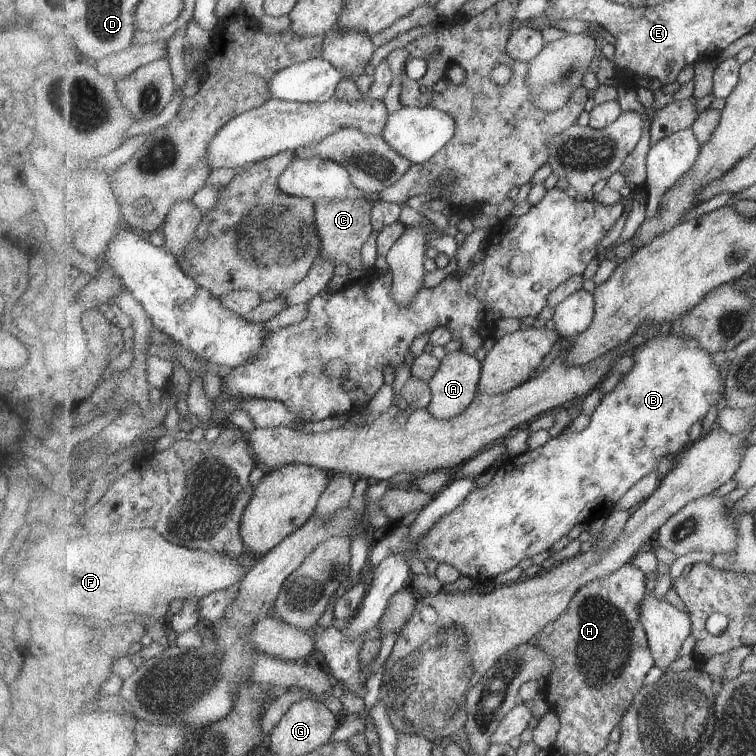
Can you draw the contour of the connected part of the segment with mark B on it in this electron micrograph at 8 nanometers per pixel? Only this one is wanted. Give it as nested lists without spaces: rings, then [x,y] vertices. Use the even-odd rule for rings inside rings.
[[[671,330],[667,334],[661,334],[651,339],[645,345],[642,345],[642,347],[635,349],[632,357],[635,361],[635,366],[627,374],[623,375],[612,391],[609,391],[603,397],[601,404],[599,404],[597,410],[590,417],[590,422],[585,429],[581,432],[573,432],[573,430],[567,429],[561,436],[550,438],[544,445],[534,450],[527,451],[521,454],[521,456],[515,456],[515,458],[510,456],[507,460],[502,461],[489,484],[483,488],[475,488],[459,508],[455,508],[451,514],[447,514],[445,518],[441,518],[427,532],[427,536],[421,538],[416,556],[422,561],[432,559],[436,560],[439,564],[455,566],[462,576],[476,579],[478,583],[482,580],[492,580],[495,576],[499,576],[499,574],[515,568],[523,560],[549,550],[555,542],[561,540],[563,536],[567,536],[577,524],[588,524],[589,526],[598,518],[604,520],[613,512],[613,507],[625,496],[625,492],[629,488],[633,488],[641,478],[645,478],[651,472],[657,472],[657,466],[659,466],[661,458],[671,456],[670,454],[677,454],[677,452],[683,452],[685,446],[691,442],[691,438],[689,438],[691,426],[697,421],[702,422],[705,414],[711,410],[711,406],[716,406],[721,395],[722,397],[725,396],[724,392],[721,392],[721,374],[719,374],[718,364],[713,362],[713,356],[699,344],[699,340],[695,340],[691,336],[681,336]]]

